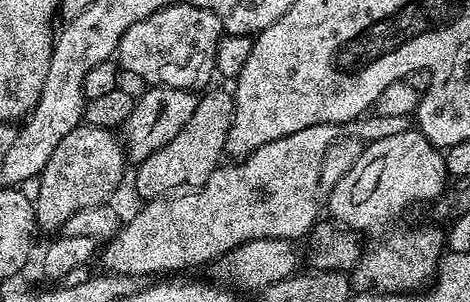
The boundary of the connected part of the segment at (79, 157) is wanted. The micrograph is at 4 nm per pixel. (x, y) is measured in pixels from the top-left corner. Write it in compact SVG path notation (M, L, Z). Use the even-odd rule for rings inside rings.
M87 125L70 129L70 133L66 133L66 137L62 137L61 143L55 147L50 161L46 161L35 184L37 228L41 232L52 231L55 227L57 230L63 228L64 223L74 217L74 213L105 206L124 179L124 163L126 164L124 144L115 130Z

